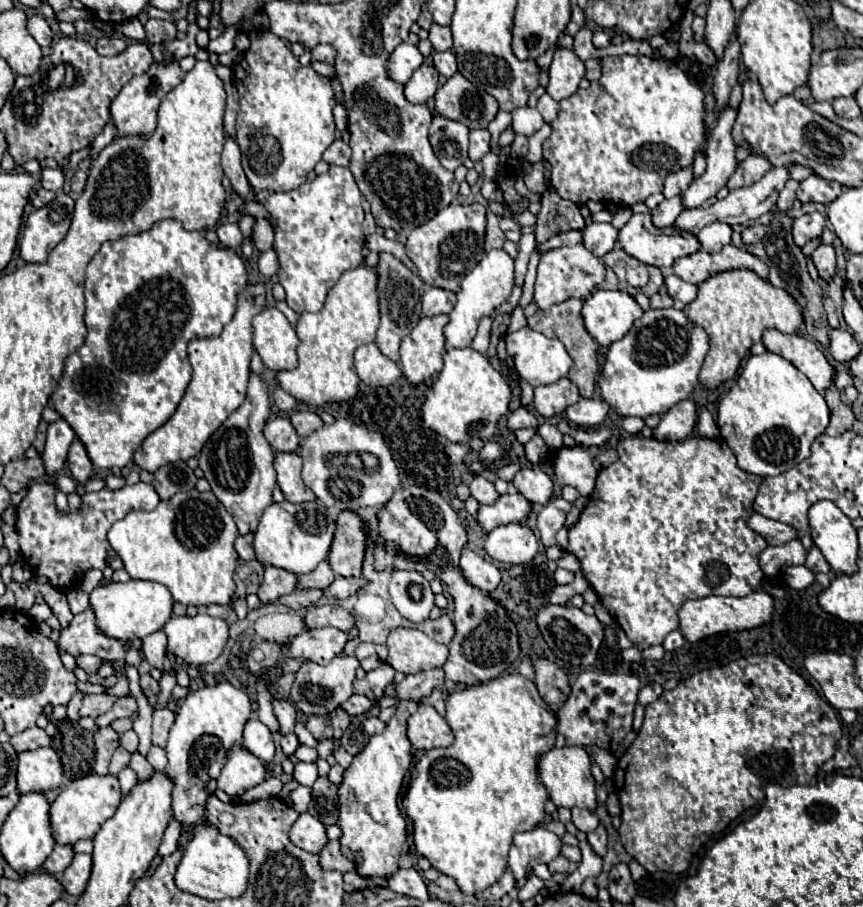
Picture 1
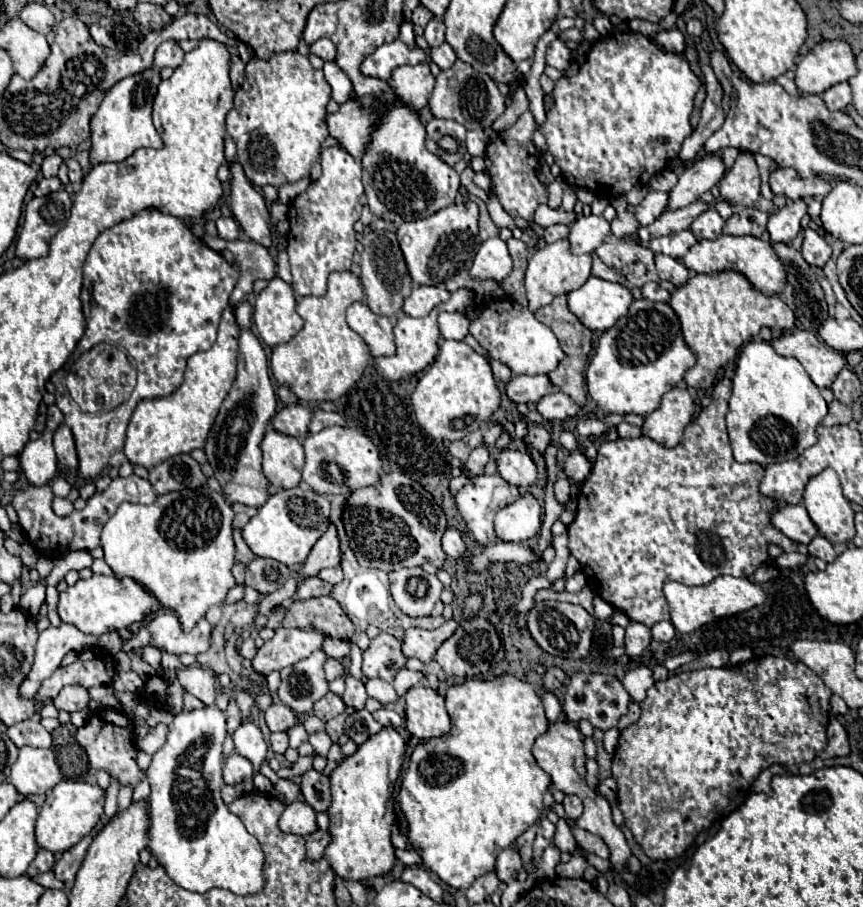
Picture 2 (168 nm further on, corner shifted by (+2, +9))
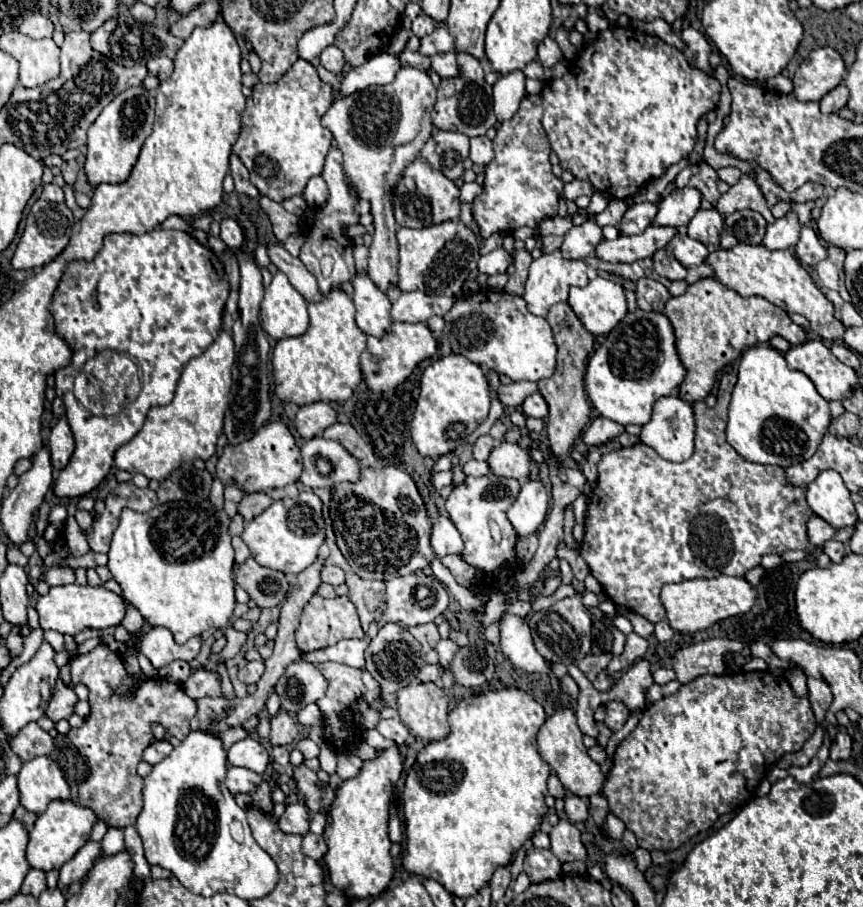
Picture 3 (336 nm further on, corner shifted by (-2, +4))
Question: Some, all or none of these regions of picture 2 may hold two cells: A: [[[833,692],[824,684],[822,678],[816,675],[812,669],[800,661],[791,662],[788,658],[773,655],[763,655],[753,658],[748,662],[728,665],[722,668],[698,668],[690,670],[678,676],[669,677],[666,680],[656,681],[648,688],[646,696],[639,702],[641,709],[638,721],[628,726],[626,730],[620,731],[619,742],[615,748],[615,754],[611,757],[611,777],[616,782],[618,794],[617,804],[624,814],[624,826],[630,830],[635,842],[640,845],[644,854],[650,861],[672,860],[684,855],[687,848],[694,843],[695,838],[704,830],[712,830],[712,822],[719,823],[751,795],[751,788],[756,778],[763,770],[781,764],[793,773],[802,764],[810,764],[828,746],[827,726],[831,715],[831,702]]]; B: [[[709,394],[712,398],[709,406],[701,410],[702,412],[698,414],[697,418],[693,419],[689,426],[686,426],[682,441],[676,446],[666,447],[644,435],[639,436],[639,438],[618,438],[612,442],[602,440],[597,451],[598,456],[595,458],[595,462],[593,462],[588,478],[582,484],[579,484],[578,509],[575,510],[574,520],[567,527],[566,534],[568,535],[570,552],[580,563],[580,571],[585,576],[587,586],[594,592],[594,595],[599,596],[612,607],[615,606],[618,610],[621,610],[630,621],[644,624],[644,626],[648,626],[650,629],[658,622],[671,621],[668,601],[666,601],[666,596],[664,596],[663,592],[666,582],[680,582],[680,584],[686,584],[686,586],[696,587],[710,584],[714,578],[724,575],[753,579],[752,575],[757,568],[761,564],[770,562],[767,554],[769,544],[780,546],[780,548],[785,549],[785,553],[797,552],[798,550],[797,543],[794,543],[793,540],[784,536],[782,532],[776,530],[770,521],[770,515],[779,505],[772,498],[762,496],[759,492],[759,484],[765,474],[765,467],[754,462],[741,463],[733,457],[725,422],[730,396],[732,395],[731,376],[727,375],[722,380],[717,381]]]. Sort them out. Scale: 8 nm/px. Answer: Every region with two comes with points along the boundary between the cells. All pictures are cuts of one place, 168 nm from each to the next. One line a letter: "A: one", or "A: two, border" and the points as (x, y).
A: one
B: one

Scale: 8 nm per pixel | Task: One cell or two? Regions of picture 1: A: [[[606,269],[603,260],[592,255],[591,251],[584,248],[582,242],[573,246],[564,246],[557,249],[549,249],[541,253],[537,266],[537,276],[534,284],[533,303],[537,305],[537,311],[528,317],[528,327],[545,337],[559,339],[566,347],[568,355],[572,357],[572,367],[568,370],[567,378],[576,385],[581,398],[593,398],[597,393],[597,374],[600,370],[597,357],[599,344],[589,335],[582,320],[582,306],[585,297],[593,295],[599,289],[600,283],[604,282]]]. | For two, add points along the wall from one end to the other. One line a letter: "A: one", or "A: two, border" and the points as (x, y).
A: two, border (582, 300), (570, 297), (547, 308), (537, 310)

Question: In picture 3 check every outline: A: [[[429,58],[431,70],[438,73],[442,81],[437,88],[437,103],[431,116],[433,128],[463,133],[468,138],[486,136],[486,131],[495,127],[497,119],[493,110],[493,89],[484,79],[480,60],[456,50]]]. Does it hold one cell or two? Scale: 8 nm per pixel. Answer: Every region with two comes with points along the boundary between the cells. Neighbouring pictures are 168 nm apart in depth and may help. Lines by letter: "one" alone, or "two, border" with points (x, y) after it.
A: two, border (457, 52), (457, 73), (454, 76), (441, 79)

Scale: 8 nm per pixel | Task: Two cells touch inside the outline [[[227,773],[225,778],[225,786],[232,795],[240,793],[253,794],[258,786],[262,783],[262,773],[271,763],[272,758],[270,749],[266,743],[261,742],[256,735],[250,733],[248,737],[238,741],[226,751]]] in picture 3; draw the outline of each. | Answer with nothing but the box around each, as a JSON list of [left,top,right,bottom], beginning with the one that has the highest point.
[[226,733,272,775],[225,766,262,795]]

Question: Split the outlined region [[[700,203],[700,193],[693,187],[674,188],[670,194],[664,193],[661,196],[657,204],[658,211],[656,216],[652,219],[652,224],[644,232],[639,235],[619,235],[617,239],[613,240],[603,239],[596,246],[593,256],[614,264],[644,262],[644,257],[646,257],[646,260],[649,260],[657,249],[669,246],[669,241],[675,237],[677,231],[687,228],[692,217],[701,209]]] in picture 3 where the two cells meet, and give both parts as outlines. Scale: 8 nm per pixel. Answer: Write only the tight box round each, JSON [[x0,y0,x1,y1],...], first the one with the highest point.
[[652,187,701,231],[593,226,677,263]]

